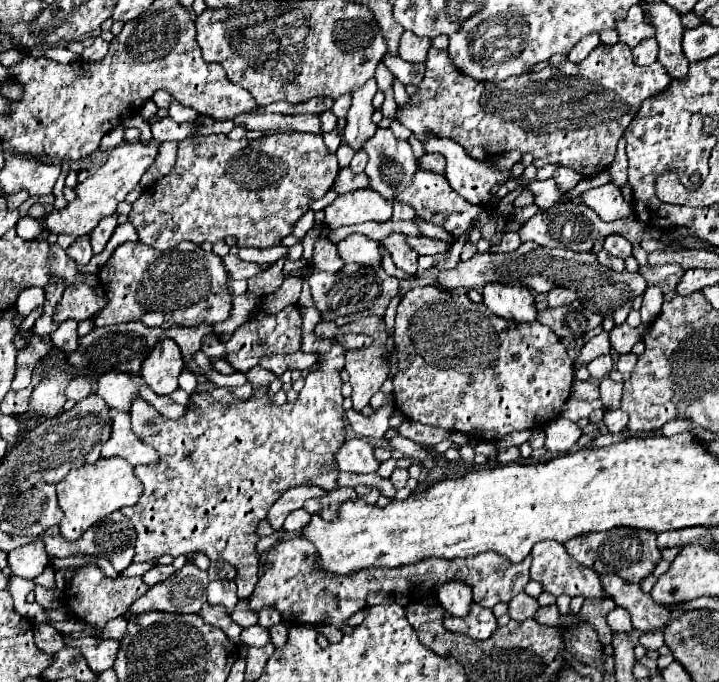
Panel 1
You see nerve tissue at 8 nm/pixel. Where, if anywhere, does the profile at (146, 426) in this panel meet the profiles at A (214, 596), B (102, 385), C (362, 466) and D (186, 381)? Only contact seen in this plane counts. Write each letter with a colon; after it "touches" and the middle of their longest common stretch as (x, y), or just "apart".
A: touches (236, 588)
B: touches (132, 402)
C: touches (335, 455)
D: touches (194, 388)

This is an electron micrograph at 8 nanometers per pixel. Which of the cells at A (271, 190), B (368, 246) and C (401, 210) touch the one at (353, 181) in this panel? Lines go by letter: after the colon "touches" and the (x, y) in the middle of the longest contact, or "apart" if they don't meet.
A: touches (336, 177)
B: apart
C: apart

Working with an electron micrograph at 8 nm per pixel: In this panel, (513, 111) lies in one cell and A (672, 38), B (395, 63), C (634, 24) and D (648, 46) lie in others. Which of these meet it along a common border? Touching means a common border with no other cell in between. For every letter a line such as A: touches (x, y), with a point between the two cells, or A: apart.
A: touches (665, 68)
B: touches (423, 75)
C: touches (626, 44)
D: touches (640, 64)

